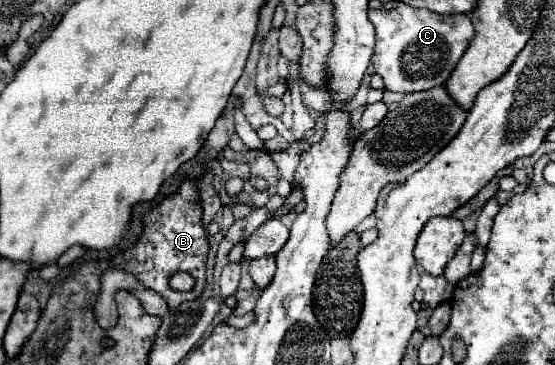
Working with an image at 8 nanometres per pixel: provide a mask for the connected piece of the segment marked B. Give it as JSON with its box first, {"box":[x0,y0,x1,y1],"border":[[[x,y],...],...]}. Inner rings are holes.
{"box":[119,179,209,309],"border":[[[185,179],[171,197],[165,197],[155,209],[143,215],[143,233],[133,245],[129,245],[127,251],[119,255],[119,263],[129,273],[133,273],[145,287],[155,289],[167,301],[169,309],[175,309],[183,301],[197,299],[203,293],[207,285],[207,275],[205,275],[207,253],[209,253],[209,241],[203,227],[199,187],[197,187],[197,181]],[[177,271],[189,273],[197,285],[191,291],[171,289],[169,279]]]}

